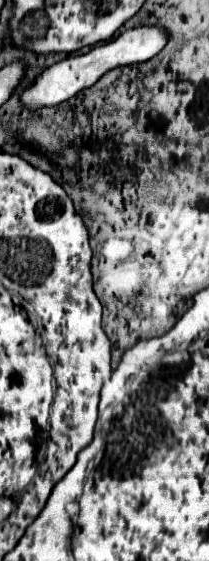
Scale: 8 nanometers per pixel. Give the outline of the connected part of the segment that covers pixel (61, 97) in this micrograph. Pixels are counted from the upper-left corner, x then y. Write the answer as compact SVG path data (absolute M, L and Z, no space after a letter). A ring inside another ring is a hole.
M133 28L133 30L125 30L121 36L117 36L115 40L93 48L87 54L81 56L71 56L67 60L61 60L57 64L53 64L51 68L47 68L37 80L35 84L23 92L21 102L29 108L41 108L41 106L55 106L61 104L69 98L73 98L79 90L85 90L89 86L93 86L103 74L107 74L113 68L119 66L129 66L129 64L139 64L139 62L147 62L151 60L155 54L159 54L159 50L165 46L167 42L167 34L163 28Z

